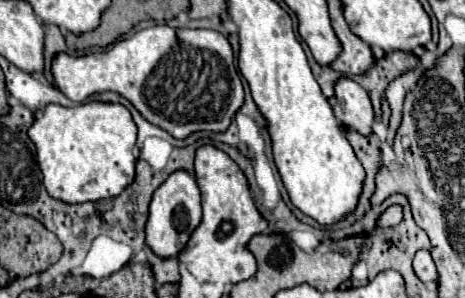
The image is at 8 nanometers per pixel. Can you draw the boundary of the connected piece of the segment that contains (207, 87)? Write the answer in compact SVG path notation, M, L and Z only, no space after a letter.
M156 24L144 28L132 36L120 38L104 50L86 52L80 56L70 56L66 52L54 54L52 58L52 78L56 88L74 102L84 102L90 94L102 90L116 90L124 98L128 98L138 112L152 124L168 130L176 138L186 138L190 132L208 130L222 132L232 122L236 110L244 102L244 90L234 68L234 52L228 40L208 28L172 28L168 24Z

